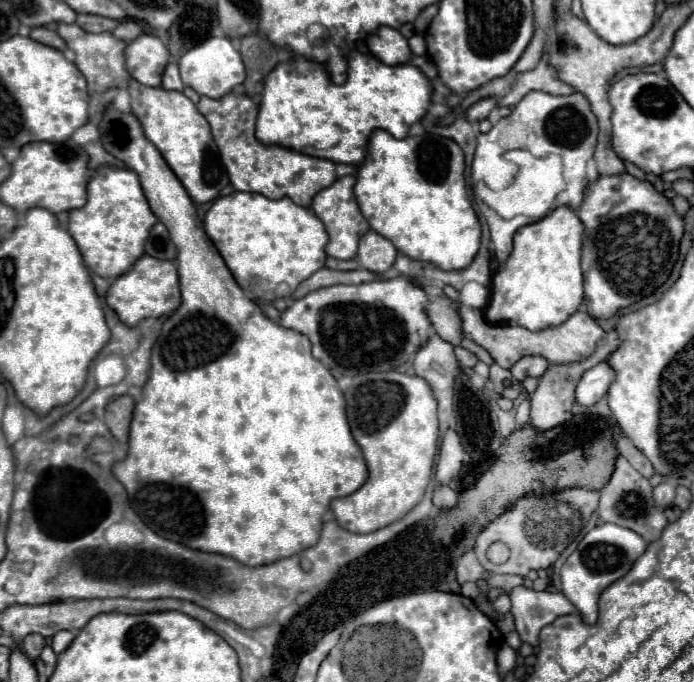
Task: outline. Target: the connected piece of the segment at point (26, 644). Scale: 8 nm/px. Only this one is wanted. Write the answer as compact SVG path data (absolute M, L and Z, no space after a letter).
M31 634L31 636L27 636L27 638L23 640L21 646L25 648L25 652L27 652L33 660L37 660L39 654L41 654L41 650L43 650L43 646L45 646L45 638Z

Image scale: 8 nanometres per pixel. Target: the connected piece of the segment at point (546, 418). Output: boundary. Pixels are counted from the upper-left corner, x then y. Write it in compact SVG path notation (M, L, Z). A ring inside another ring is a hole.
M611 330L609 336L599 344L595 354L589 356L587 360L575 362L575 364L551 364L547 368L547 372L539 378L537 390L531 394L531 426L535 426L537 430L549 430L553 426L567 422L571 418L571 406L575 402L575 386L581 380L583 372L589 370L591 366L599 364L601 360L605 360L617 348L617 344L619 344L619 334L615 330Z

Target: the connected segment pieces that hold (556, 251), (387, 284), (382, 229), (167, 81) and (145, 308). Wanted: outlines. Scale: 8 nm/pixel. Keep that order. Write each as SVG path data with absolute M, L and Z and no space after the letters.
M555 208L543 220L519 228L515 232L515 244L507 262L491 278L489 304L483 310L487 322L511 322L527 330L547 330L563 324L571 314L575 314L583 302L583 274L581 274L581 238L583 224L573 208Z
M397 274L383 280L371 280L371 282L353 284L353 286L337 284L337 286L315 290L305 298L295 300L281 314L281 326L307 336L311 342L311 354L317 360L321 360L325 368L337 370L343 376L359 376L367 372L393 370L405 364L409 356L413 356L419 350L419 346L427 342L429 326L431 326L427 306L429 306L429 296L421 286L419 278Z
M375 130L369 136L367 154L359 166L353 192L369 226L387 240L391 240L399 252L411 258L437 262L443 270L459 270L471 264L481 242L481 224L467 196L463 172L465 156L453 140L447 140L431 132L397 140L385 130Z
M169 64L169 66L165 68L163 88L165 88L165 90L183 90L183 88L185 88L185 84L183 84L183 80L181 80L181 76L179 76L177 64Z
M141 256L135 266L113 280L105 294L107 304L117 312L119 320L125 326L137 326L145 318L159 318L163 314L169 314L181 304L179 294L179 278L177 278L177 266L169 260L157 260L153 256Z

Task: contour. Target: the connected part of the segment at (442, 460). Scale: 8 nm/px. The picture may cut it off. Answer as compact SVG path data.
M449 428L441 438L441 448L437 458L437 482L449 484L463 468L463 458L465 458L465 450L461 438L455 432L455 428Z

